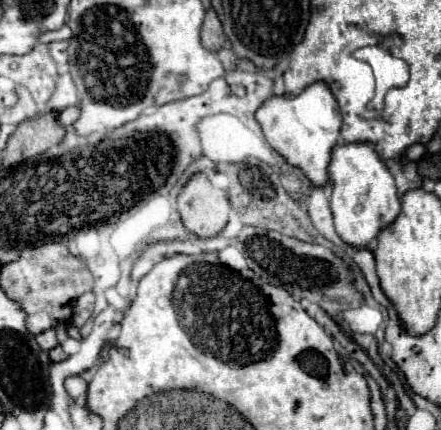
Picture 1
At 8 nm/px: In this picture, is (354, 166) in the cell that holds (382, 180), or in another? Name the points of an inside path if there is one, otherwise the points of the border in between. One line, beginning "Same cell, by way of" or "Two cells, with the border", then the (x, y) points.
Same cell, by way of (381, 181)

